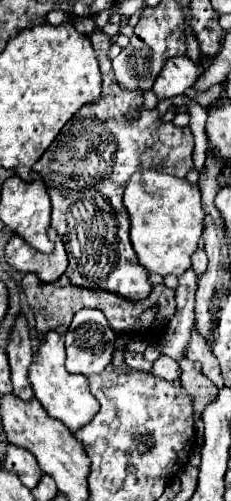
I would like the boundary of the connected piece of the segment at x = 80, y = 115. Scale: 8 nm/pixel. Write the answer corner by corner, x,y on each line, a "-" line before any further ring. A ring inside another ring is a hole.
101,30
91,36
93,48
97,52
97,60
103,74
103,94
97,102
83,106
61,130
61,134
55,138
51,148
39,158
35,164
41,170
41,176
47,184
49,196
51,196
51,226
57,230
61,240
65,242
69,266
65,276
71,280
71,284
91,290
105,290
113,292
117,296
123,296
127,300
145,300
151,294
151,282
149,272
139,266
139,260
135,256
135,250
129,240
129,214
123,206
123,190
129,182
129,176
143,168
153,168
165,172
167,168
167,150
171,152
171,174
185,178
189,170
193,170
193,134
189,128
177,128
171,122
163,122
157,110
145,110
143,108
143,94
141,92
121,92
117,88
117,82
113,80
113,68
109,60
109,48
111,38
105,36
-
139,110
139,118
135,122
127,120
127,114

